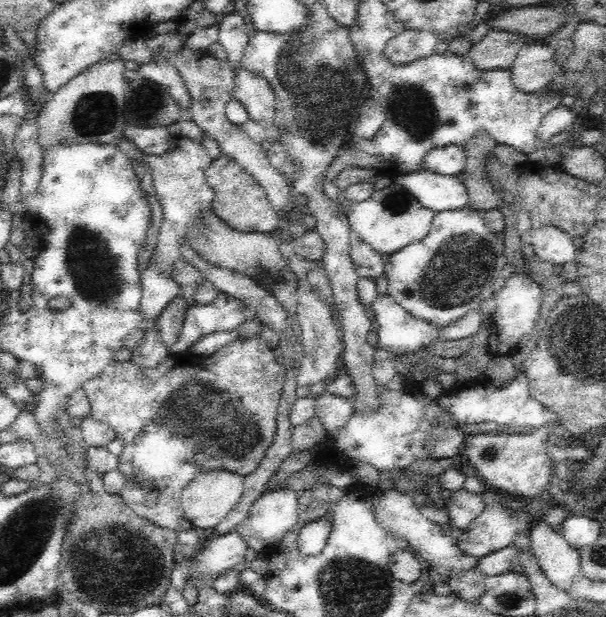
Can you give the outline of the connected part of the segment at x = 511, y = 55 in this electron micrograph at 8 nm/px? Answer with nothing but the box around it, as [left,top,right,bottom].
[469,28,525,70]

